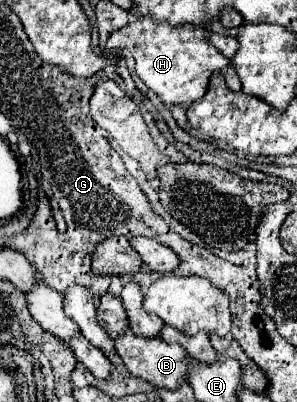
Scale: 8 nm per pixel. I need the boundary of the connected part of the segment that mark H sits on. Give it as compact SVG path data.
M138 18L130 20L122 30L116 30L108 38L106 48L128 50L136 60L136 74L140 76L140 80L152 92L156 92L166 106L174 104L188 106L198 98L202 98L208 88L210 74L214 70L226 72L226 86L230 90L234 92L240 90L240 80L230 60L220 56L220 52L216 52L216 48L208 44L204 32L196 32L194 28L172 28L170 24L156 24L152 22L152 18Z

